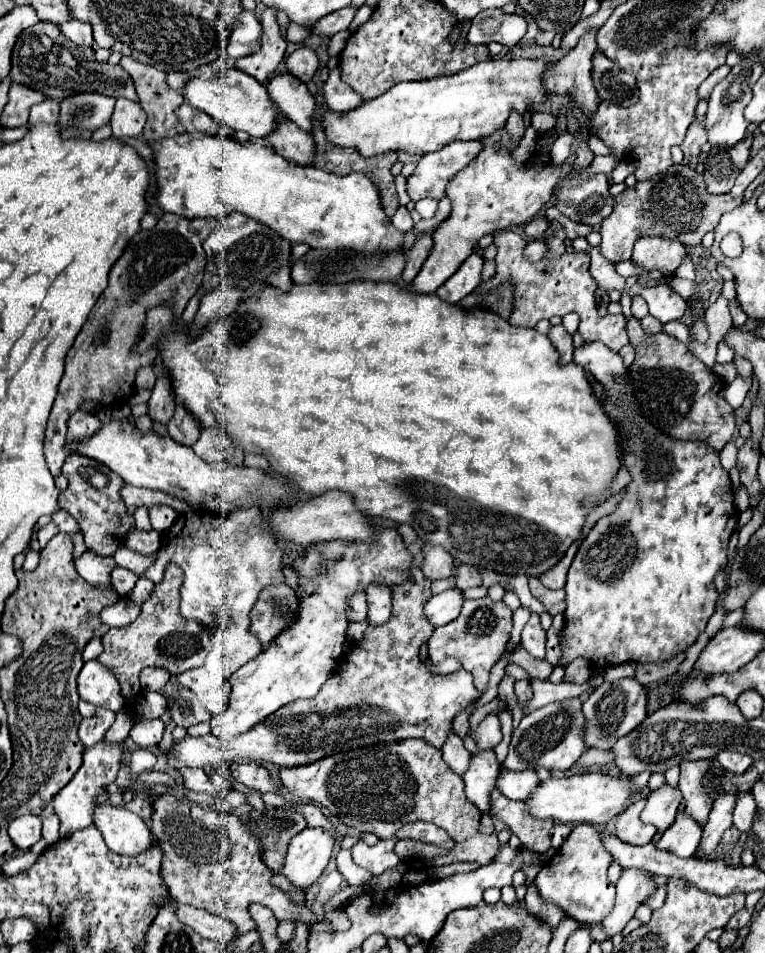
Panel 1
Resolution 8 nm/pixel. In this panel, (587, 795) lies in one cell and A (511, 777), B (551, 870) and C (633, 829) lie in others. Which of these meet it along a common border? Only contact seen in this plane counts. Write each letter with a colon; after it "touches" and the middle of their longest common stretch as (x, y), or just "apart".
A: touches (533, 792)
B: touches (586, 823)
C: touches (626, 808)

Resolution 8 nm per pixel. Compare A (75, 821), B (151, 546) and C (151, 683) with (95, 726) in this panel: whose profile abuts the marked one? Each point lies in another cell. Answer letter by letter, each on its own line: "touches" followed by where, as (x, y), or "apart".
A: touches (95, 743)
B: apart
C: apart

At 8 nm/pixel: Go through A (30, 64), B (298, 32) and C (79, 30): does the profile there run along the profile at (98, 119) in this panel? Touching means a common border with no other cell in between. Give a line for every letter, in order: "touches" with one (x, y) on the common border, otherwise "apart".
A: touches (89, 92)
B: apart
C: apart

